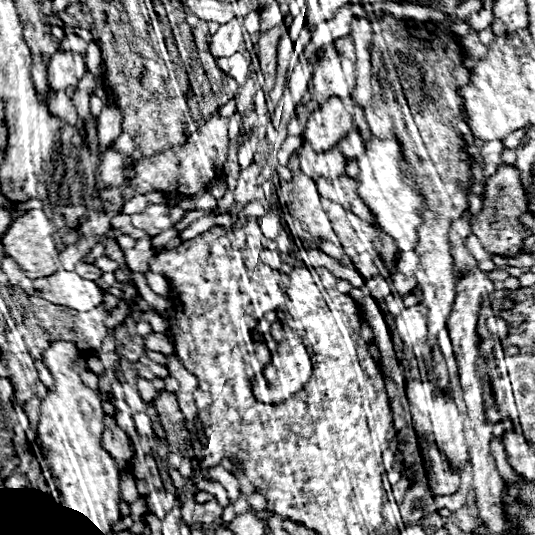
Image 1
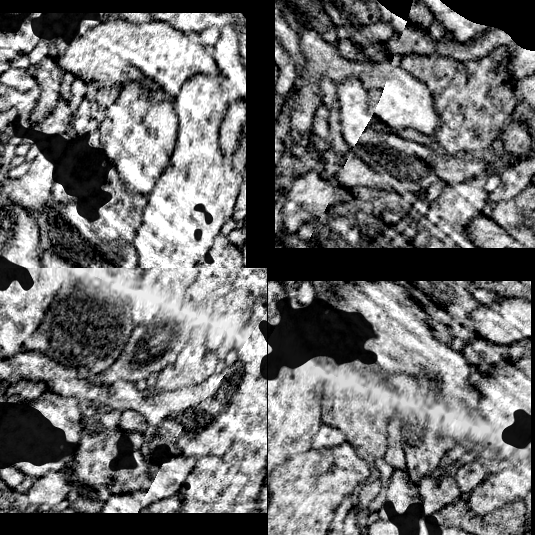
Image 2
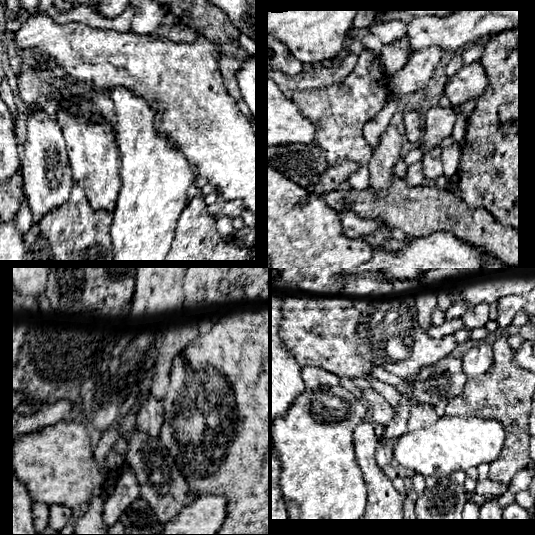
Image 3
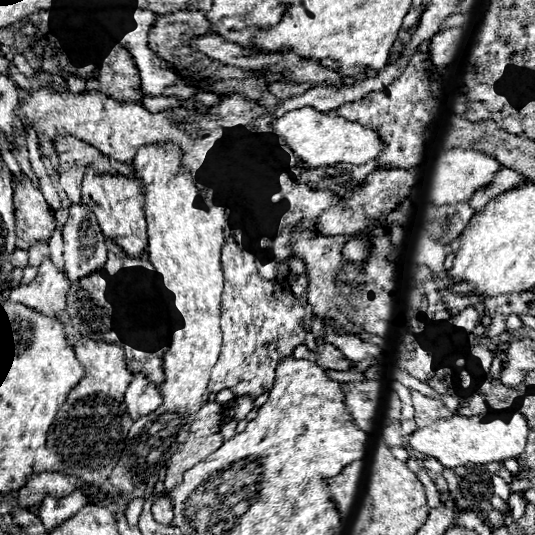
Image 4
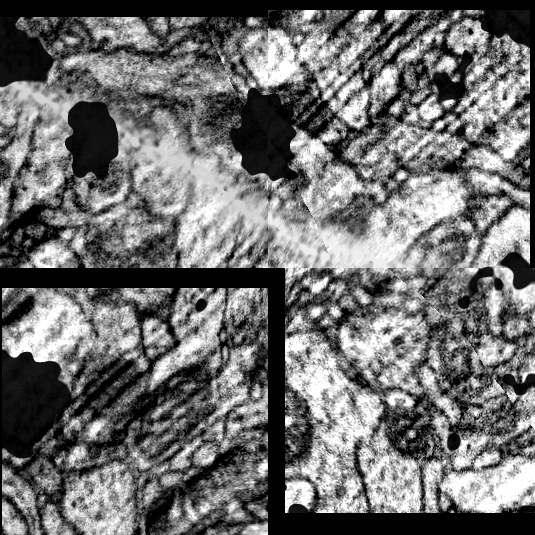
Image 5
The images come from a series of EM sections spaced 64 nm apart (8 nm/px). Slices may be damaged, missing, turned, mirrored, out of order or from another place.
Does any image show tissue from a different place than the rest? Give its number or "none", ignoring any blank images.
1

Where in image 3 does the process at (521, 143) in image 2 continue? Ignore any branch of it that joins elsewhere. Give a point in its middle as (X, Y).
(412, 118)

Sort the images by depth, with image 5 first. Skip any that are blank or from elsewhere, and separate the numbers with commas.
5, 3, 4, 2

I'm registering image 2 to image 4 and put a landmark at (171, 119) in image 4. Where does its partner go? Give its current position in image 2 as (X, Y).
(222, 53)

